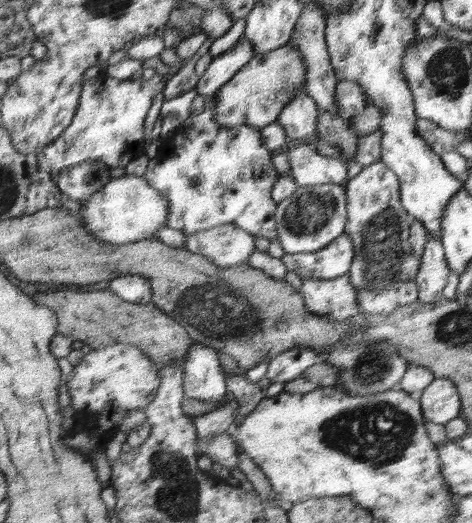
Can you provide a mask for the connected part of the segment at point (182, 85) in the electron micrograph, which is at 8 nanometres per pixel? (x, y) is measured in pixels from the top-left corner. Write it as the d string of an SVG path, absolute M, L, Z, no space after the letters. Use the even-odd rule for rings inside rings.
M207 38L198 51L182 66L177 72L175 78L166 82L164 92L164 101L169 101L178 97L181 93L194 89L198 83L198 76L195 74L196 62L204 54L210 51L210 46L214 42L213 38Z

